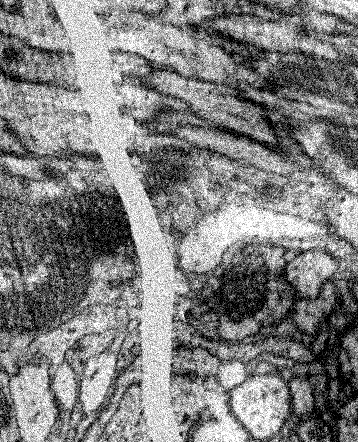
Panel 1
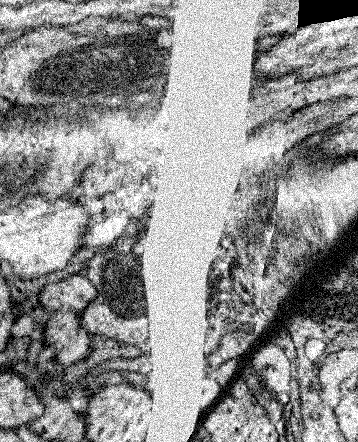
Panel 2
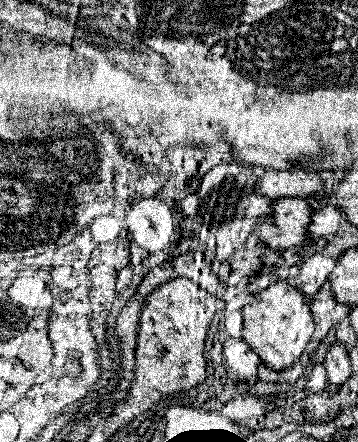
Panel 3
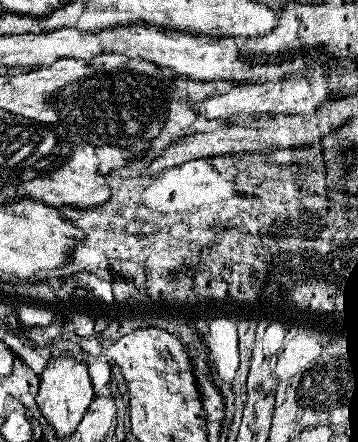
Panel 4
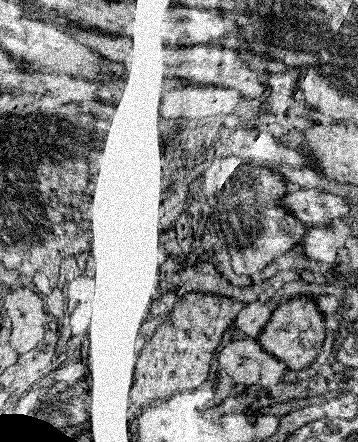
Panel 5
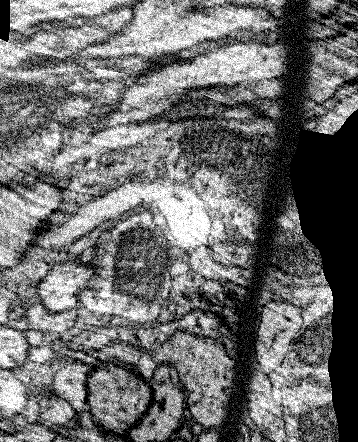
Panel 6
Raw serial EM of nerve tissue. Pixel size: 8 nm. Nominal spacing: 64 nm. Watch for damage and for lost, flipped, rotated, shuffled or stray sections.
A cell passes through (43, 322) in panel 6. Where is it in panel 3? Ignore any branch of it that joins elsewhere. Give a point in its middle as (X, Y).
(285, 227)

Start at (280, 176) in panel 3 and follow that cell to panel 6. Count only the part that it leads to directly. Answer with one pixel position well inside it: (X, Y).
(59, 289)

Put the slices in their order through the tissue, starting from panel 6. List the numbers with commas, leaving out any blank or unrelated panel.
6, 1, 5, 2, 4, 3

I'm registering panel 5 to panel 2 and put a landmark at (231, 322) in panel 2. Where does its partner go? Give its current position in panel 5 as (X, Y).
(209, 251)

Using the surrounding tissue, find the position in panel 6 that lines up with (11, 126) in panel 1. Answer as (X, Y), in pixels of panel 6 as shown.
(331, 88)

